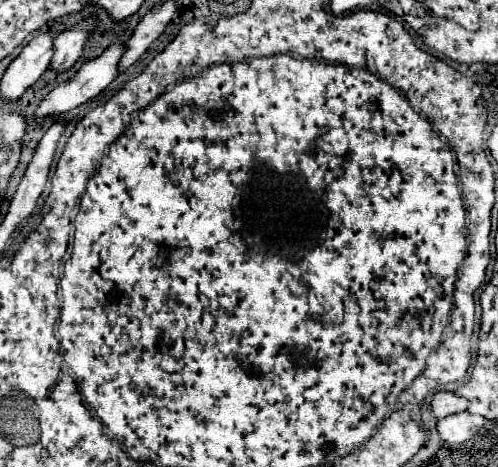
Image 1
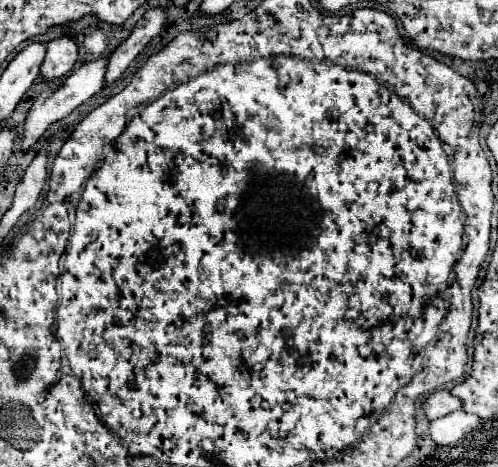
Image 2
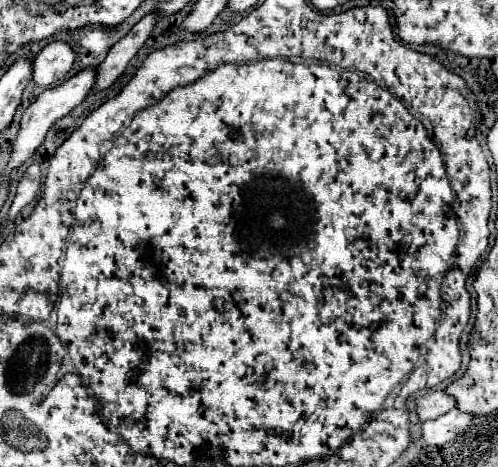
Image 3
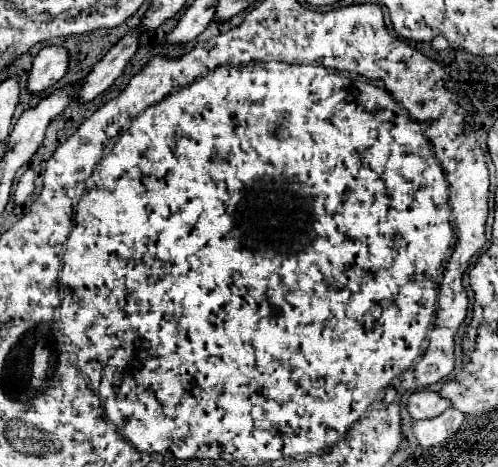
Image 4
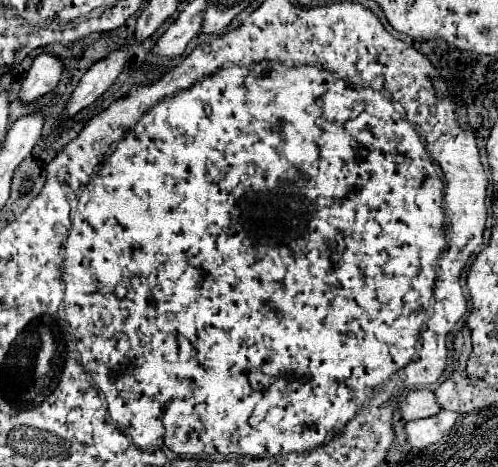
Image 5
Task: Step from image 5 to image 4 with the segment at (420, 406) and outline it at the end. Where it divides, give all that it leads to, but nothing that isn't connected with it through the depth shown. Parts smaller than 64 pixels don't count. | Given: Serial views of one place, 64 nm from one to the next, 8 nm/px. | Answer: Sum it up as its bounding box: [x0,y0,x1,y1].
[408,390,452,420]

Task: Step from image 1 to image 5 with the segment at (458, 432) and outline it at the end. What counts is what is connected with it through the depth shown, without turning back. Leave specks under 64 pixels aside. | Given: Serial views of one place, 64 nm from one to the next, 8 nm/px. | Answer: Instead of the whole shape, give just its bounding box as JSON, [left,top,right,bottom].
[406,410,458,448]

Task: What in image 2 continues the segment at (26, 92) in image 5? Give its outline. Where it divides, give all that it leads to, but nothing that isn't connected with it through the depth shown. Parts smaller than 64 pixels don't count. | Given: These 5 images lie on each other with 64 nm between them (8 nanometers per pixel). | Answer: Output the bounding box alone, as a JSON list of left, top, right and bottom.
[42,36,78,80]

